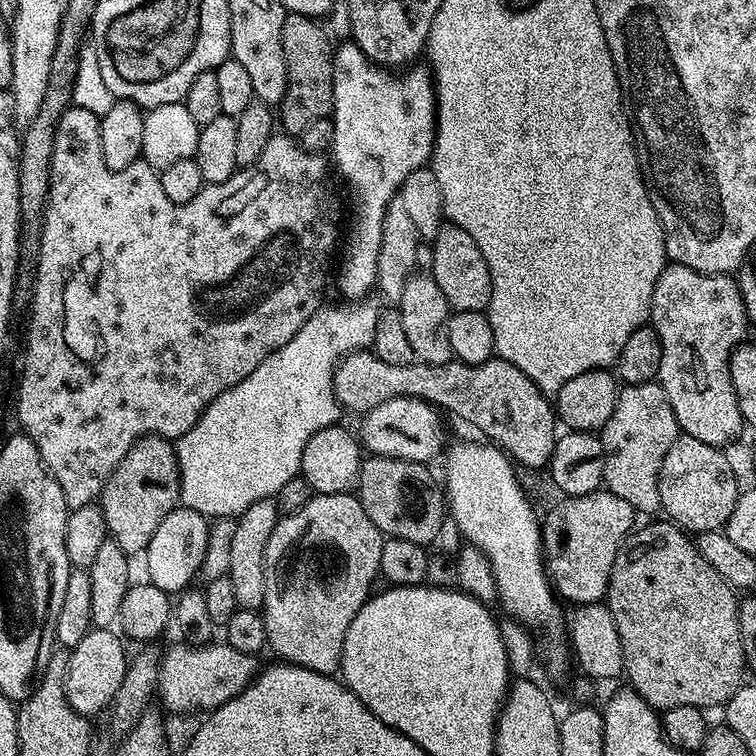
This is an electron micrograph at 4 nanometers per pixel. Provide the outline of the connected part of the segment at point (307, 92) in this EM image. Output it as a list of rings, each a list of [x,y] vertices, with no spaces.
[[[288,12],[282,22],[282,54],[286,58],[286,94],[278,106],[278,124],[285,133],[300,134],[312,122],[332,115],[334,40],[319,19]]]

